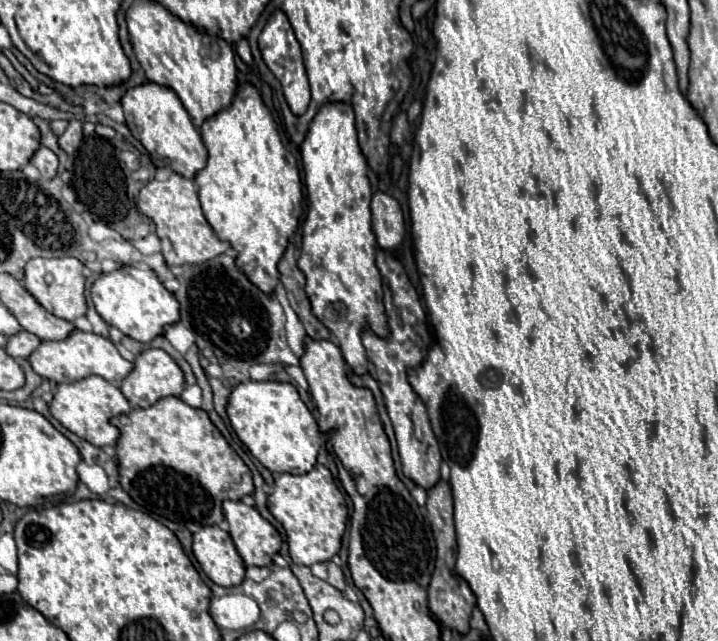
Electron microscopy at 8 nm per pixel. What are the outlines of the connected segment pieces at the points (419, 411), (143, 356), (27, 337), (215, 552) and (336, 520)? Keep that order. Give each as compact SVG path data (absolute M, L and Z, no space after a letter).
M364 332L362 342L364 342L364 348L366 348L370 362L376 366L376 372L378 372L378 384L380 384L380 390L384 394L388 416L392 420L396 440L398 440L404 476L410 478L414 484L422 486L424 490L430 490L440 482L442 456L440 456L438 440L432 432L426 408L424 408L422 400L418 398L418 394L412 392L412 386L408 382L408 366L394 362L390 352L388 352L388 344L382 338L376 338L372 332Z
M158 348L140 352L132 372L122 380L120 392L134 408L148 408L160 398L178 396L184 388L184 374L178 364Z
M22 330L22 332L8 338L4 350L6 350L8 356L18 360L18 358L28 358L38 346L40 346L40 338Z
M204 526L192 536L192 552L204 574L218 586L238 586L244 580L244 562L228 532Z
M316 464L302 476L278 474L274 480L274 490L268 496L268 510L286 530L288 552L294 564L310 566L316 562L328 562L332 556L338 554L342 534L346 530L348 508L326 466Z

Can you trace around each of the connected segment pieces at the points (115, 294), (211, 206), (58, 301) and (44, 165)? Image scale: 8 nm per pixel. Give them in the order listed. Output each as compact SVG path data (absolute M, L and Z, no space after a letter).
M126 264L118 270L102 274L90 288L92 302L98 314L110 324L122 330L126 336L138 342L150 342L162 328L180 320L178 314L178 300L170 294L158 280L152 268L140 264Z
M250 84L240 86L238 94L226 110L218 112L216 116L208 118L202 124L202 140L208 148L208 164L196 176L198 196L204 210L204 216L212 230L218 234L220 240L228 242L238 254L236 262L242 274L254 282L264 294L274 294L276 286L280 284L278 262L290 244L290 238L298 232L300 218L302 218L302 182L296 158L282 146L278 128L264 106L258 90Z
M32 258L24 266L24 288L38 300L42 308L50 314L72 322L78 316L86 314L84 298L84 274L82 262L76 258Z
M40 146L40 148L34 152L30 164L36 166L36 168L44 174L44 178L54 178L54 176L56 176L58 158L56 158L56 154L54 154L52 150L48 150L48 148L44 148L44 146Z

